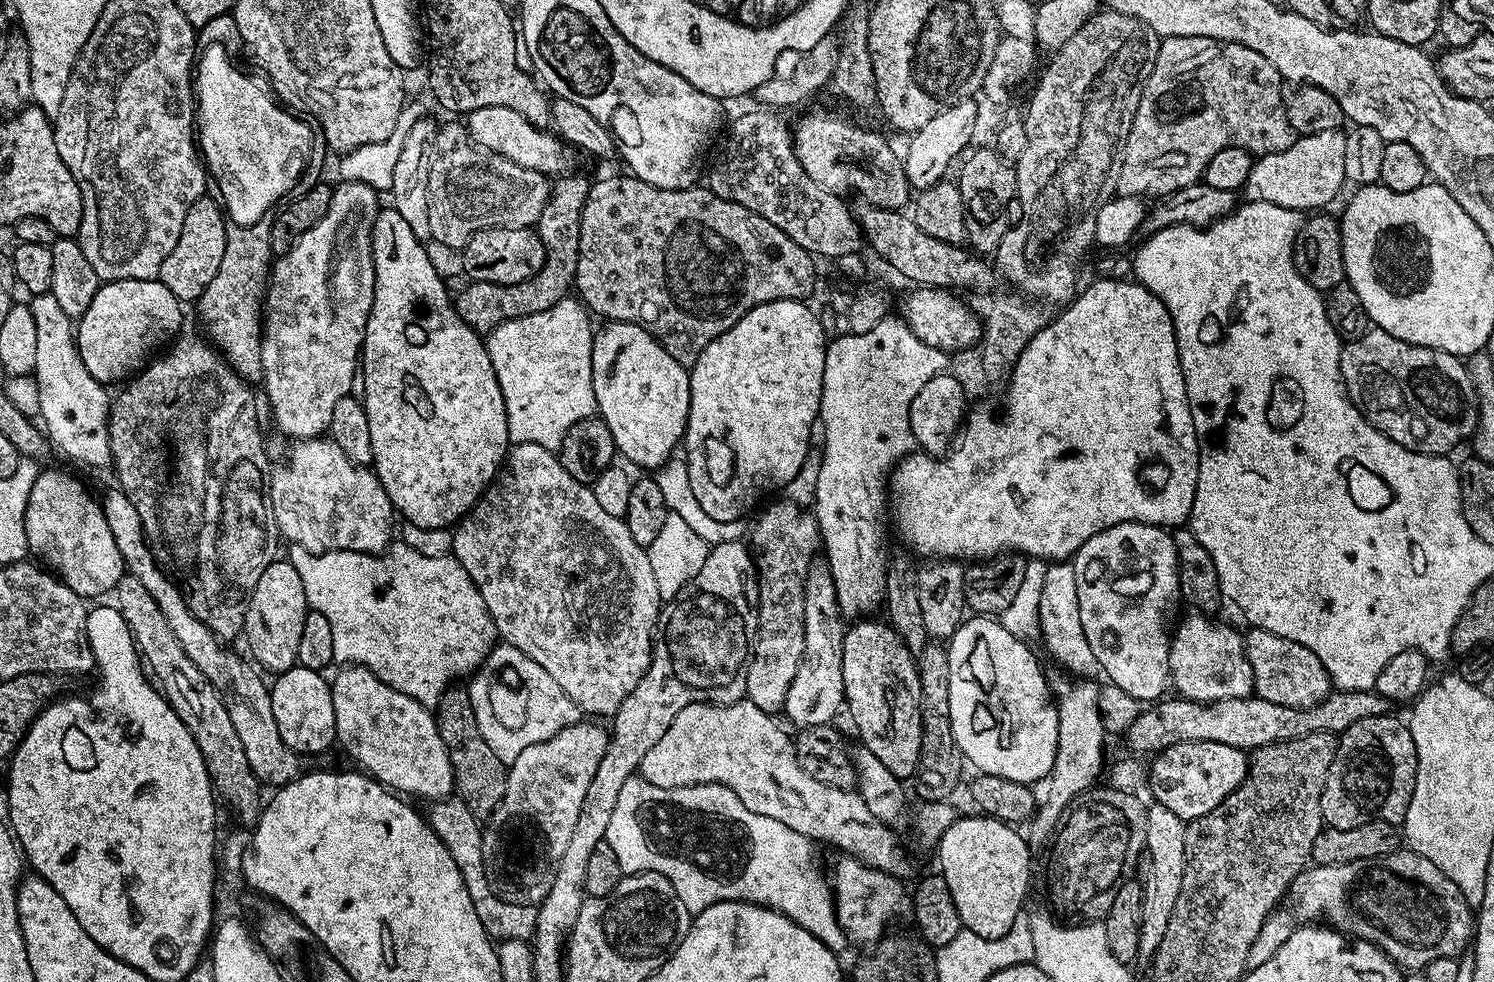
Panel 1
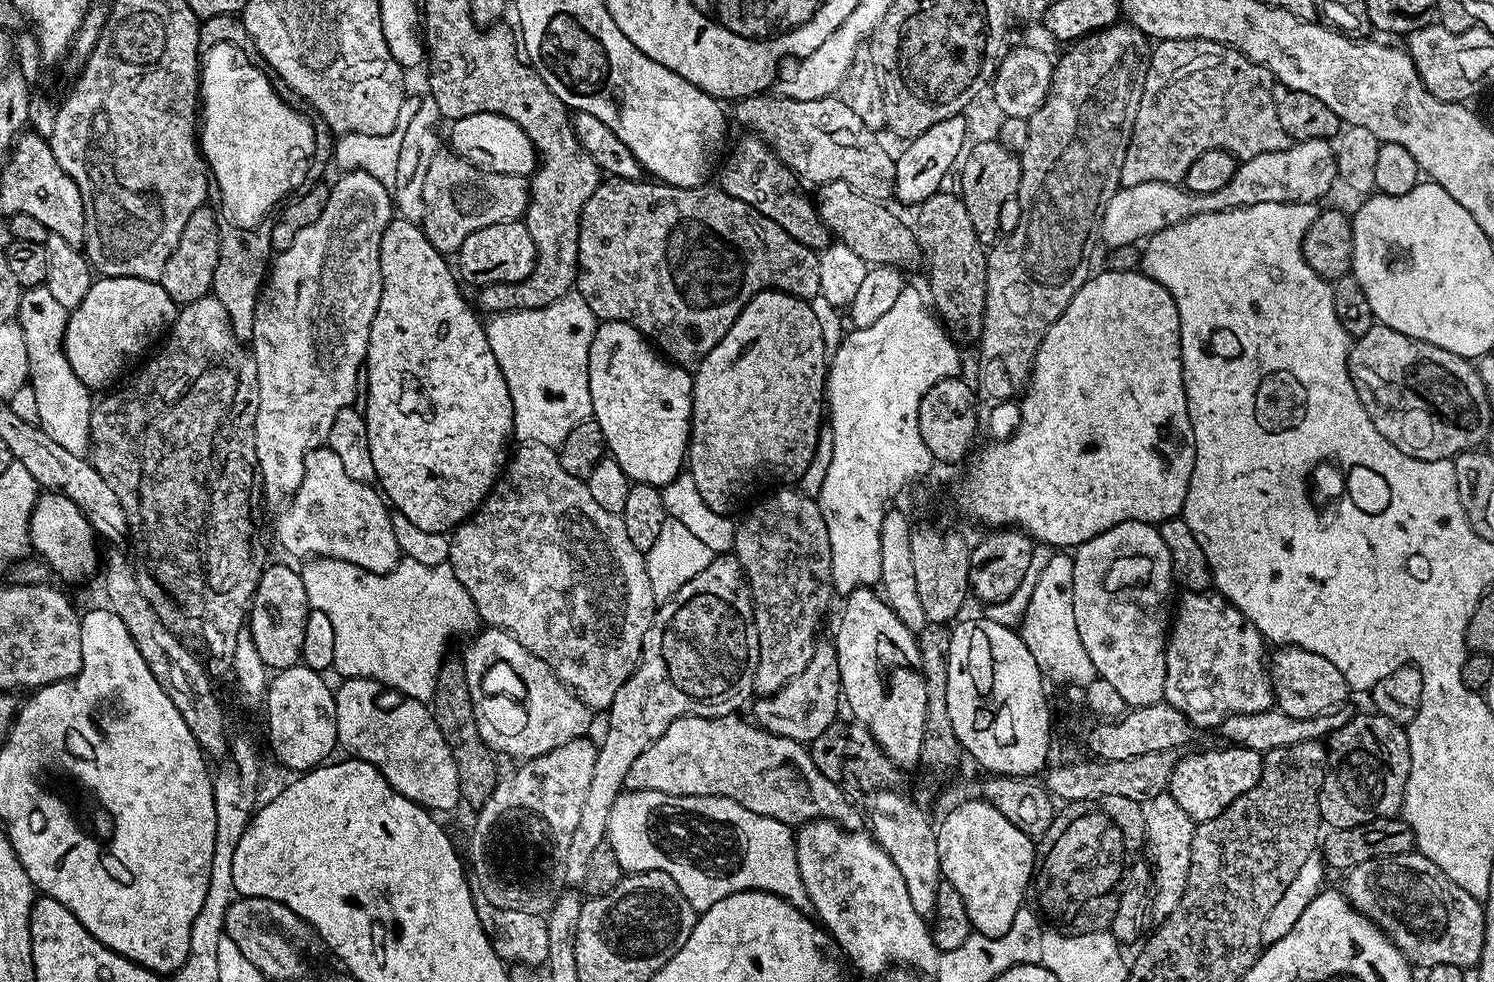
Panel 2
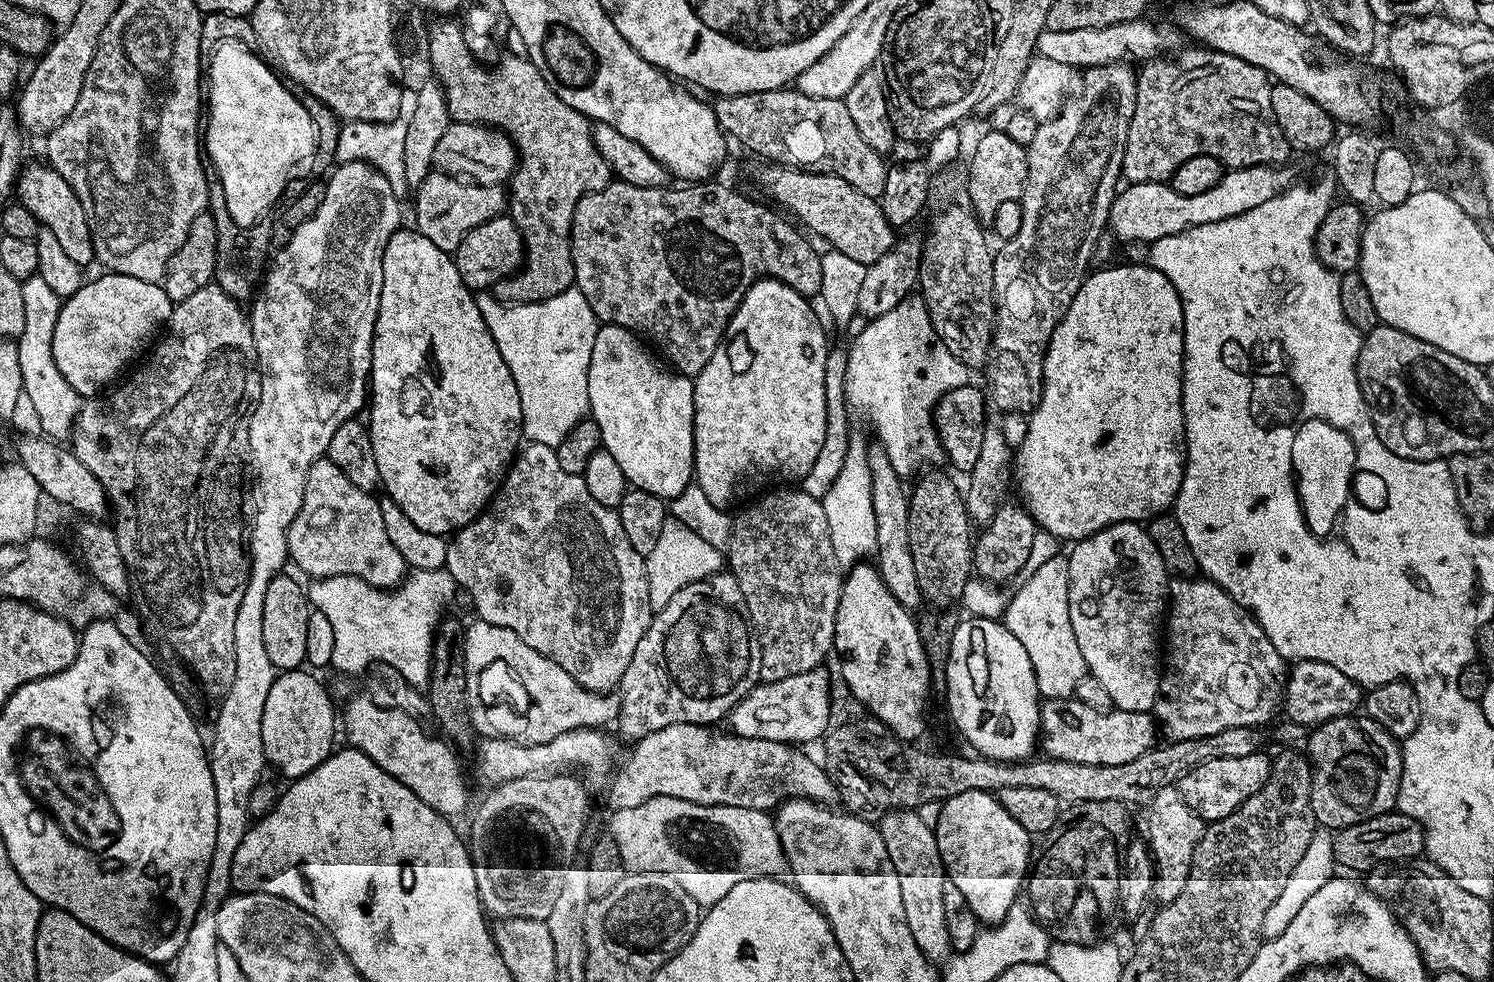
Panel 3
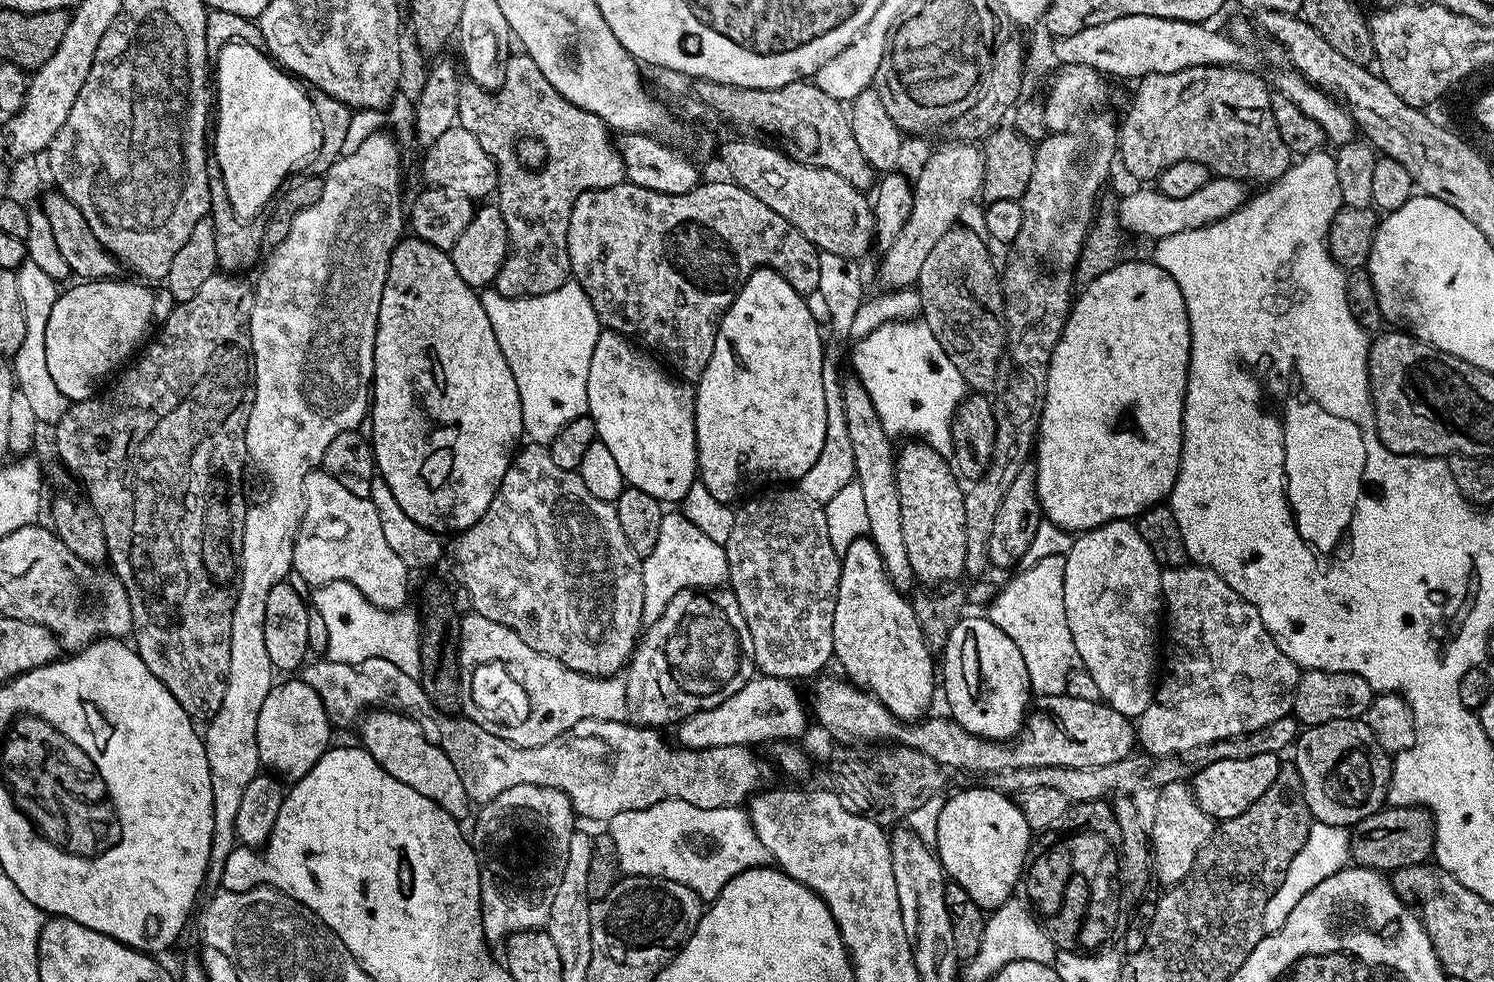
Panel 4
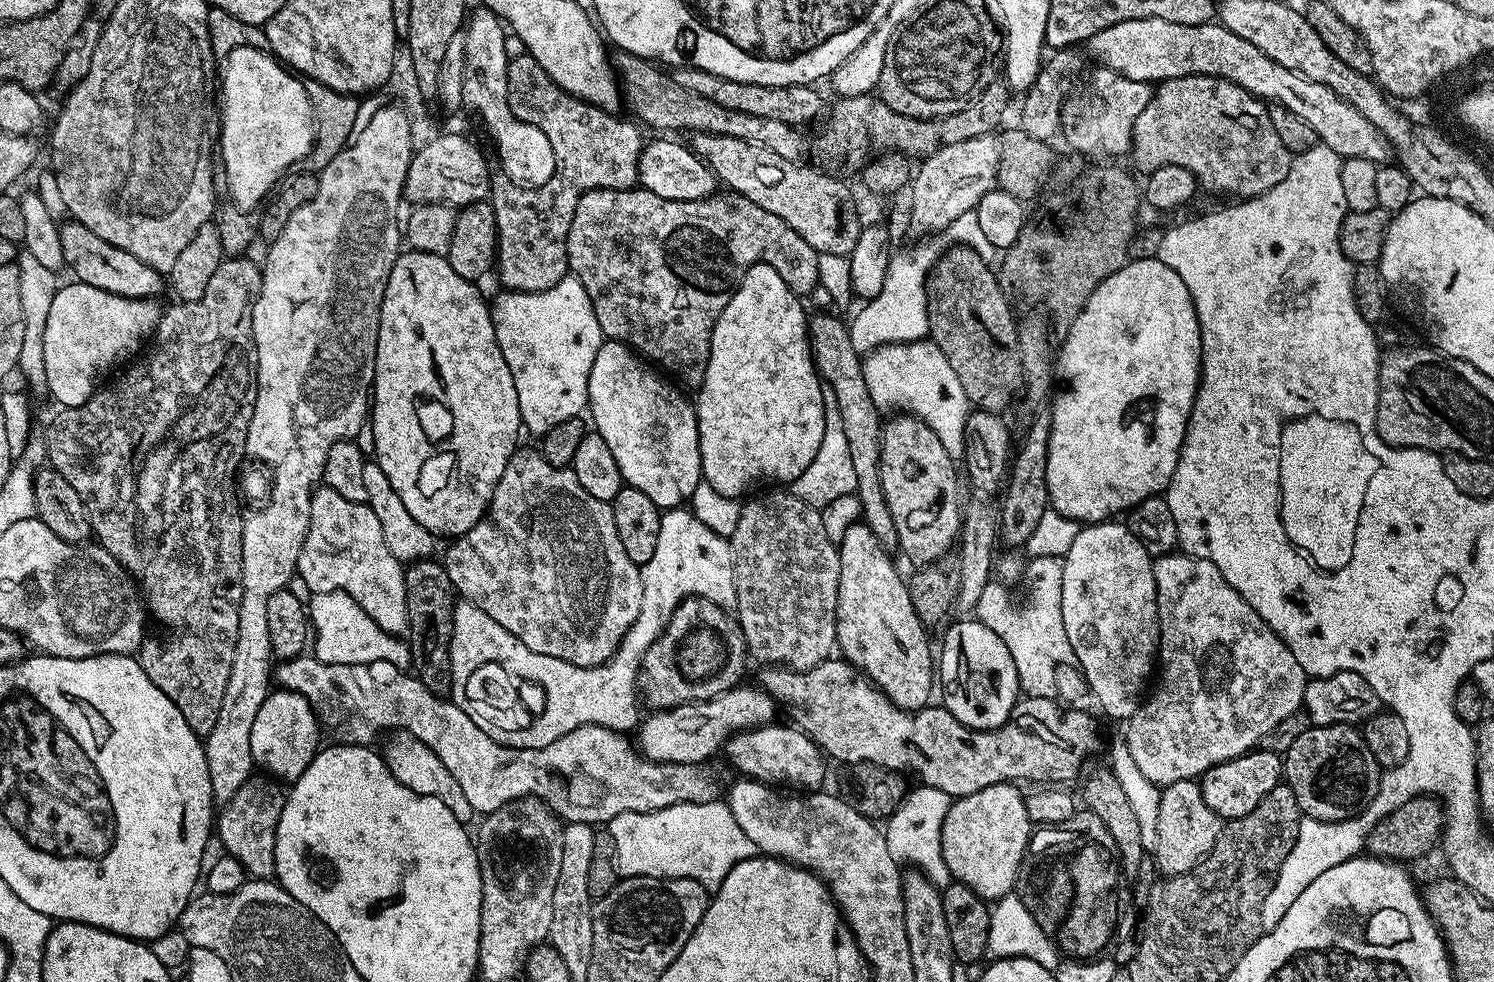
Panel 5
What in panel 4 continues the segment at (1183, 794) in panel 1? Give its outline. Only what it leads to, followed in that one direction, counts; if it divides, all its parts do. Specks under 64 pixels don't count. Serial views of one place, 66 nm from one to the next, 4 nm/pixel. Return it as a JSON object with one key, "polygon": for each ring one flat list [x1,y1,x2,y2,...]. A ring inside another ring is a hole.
{"polygon":[[1274,753,1257,754,1252,758,1246,758,1245,761,1224,760,1213,764,1205,763,1201,772,1199,769,1191,777,1190,787,1198,806,1202,806,1202,810,1206,810,1206,814,1210,814,1213,820,1223,822,1230,818,1238,818,1246,810,1250,810,1250,806,1254,806,1254,802,1258,802,1262,794,1266,794,1274,778,1278,778,1281,763,1281,757]]}

